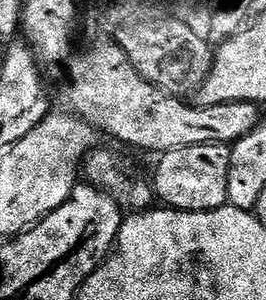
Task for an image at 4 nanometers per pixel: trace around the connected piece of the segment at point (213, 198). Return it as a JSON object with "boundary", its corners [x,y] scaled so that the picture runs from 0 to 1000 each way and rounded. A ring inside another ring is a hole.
{"boundary":[[[763,480],[662,493],[602,520],[590,573],[568,593],[586,660],[654,703],[805,703],[857,680],[853,577],[868,563],[868,500],[850,480]]]}

